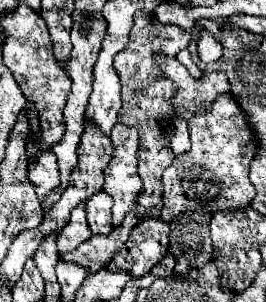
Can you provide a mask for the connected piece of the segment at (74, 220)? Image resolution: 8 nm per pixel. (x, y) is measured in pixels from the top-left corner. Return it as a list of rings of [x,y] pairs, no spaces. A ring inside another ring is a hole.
[[[79,204],[71,212],[69,224],[59,232],[59,236],[57,236],[57,248],[61,252],[75,250],[81,242],[85,242],[89,238],[91,238],[91,232],[89,232],[89,226],[85,224],[85,204]]]

